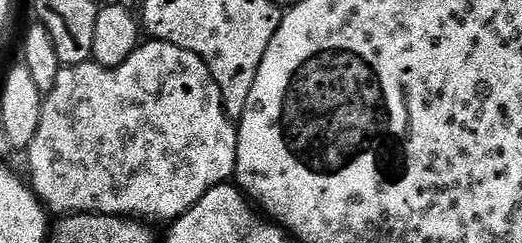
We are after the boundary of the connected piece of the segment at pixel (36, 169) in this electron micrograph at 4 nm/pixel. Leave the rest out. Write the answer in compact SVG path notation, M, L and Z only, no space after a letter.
M144 41L124 62L117 67L100 66L94 60L86 60L80 66L64 65L57 76L57 84L47 93L41 108L41 122L37 124L37 134L25 151L27 166L31 169L29 185L39 201L52 211L113 214L116 216L138 216L143 220L167 218L174 220L186 212L190 206L201 201L214 186L224 185L235 173L237 160L237 140L239 131L236 123L227 115L223 107L223 93L217 80L209 72L205 60L193 52L168 42Z

